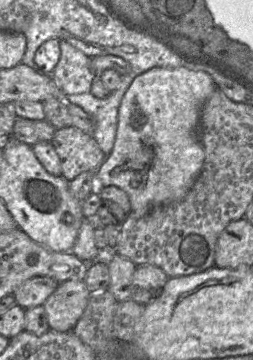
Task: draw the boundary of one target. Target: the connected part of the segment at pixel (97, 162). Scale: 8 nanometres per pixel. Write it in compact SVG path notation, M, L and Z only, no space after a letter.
M76 127L56 129L51 140L62 168L62 176L70 181L85 171L97 172L106 155L96 140Z

